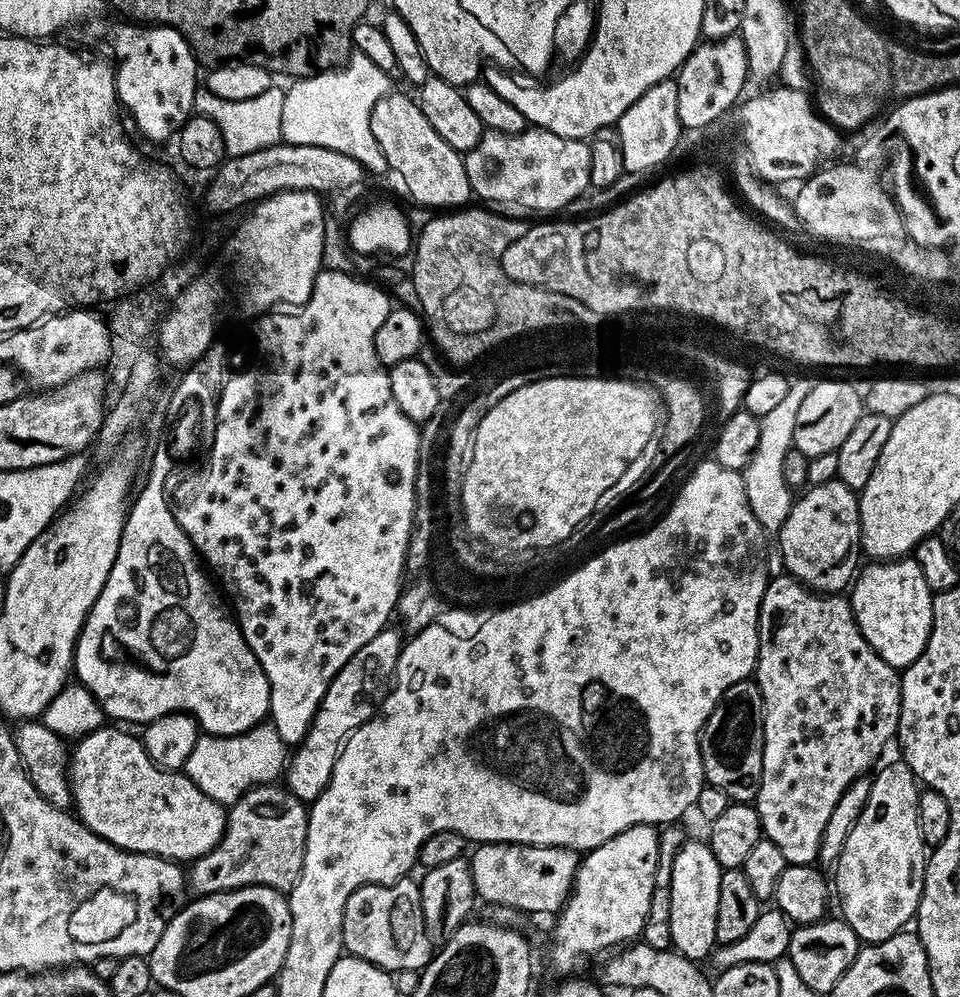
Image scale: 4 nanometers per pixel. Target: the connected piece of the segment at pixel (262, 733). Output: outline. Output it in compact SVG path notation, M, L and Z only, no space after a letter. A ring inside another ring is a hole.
M271 723L256 724L250 730L233 736L200 734L190 751L183 771L214 802L231 806L259 784L271 784L281 779L290 756L289 745Z

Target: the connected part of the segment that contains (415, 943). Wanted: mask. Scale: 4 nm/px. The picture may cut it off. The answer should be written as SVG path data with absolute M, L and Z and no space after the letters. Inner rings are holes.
M412 878L393 884L367 884L354 890L344 907L342 934L343 951L347 955L362 958L393 974L423 970L434 955L434 944L424 927L420 907L420 884Z

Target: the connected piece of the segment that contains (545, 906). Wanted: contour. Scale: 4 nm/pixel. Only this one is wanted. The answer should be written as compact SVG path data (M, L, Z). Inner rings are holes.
M482 844L470 856L473 885L476 895L488 906L501 904L507 908L515 908L521 914L527 912L559 913L572 894L572 883L576 870L580 866L581 857L572 848L558 846L530 846L529 844Z

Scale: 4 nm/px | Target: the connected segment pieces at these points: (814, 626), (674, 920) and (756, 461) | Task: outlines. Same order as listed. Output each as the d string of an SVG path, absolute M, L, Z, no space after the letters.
M787 574L773 575L768 581L764 597L762 598L762 606L760 607L760 649L758 650L758 658L756 659L756 670L754 679L757 686L760 688L760 693L764 699L764 753L762 754L762 778L760 779L760 789L754 801L754 807L758 818L760 819L761 833L769 840L774 842L774 846L778 846L778 850L782 850L782 858L786 858L789 864L812 864L817 859L819 854L820 839L823 836L823 830L826 828L826 822L830 819L830 814L834 811L834 806L837 806L838 800L842 798L842 794L854 781L863 777L868 772L867 768L879 758L884 752L884 747L888 743L893 743L896 735L896 727L898 726L898 718L900 717L900 678L901 673L895 668L891 668L888 663L881 658L880 655L870 646L870 642L866 642L866 638L862 638L862 634L856 625L856 619L852 613L852 605L843 595L840 594L817 594L805 586L800 584L795 578Z
M685 839L682 850L674 858L670 874L670 938L672 948L686 958L697 962L713 955L717 947L716 927L718 926L718 882L721 866L718 858L703 839Z
M793 379L786 390L786 398L782 398L782 402L774 410L770 410L770 414L760 417L758 446L742 473L750 510L754 510L754 518L758 518L758 522L766 530L782 527L794 503L793 489L789 488L786 478L782 478L782 462L794 446L794 418L798 418L798 406L802 406L802 398L806 398L808 389L807 383Z

